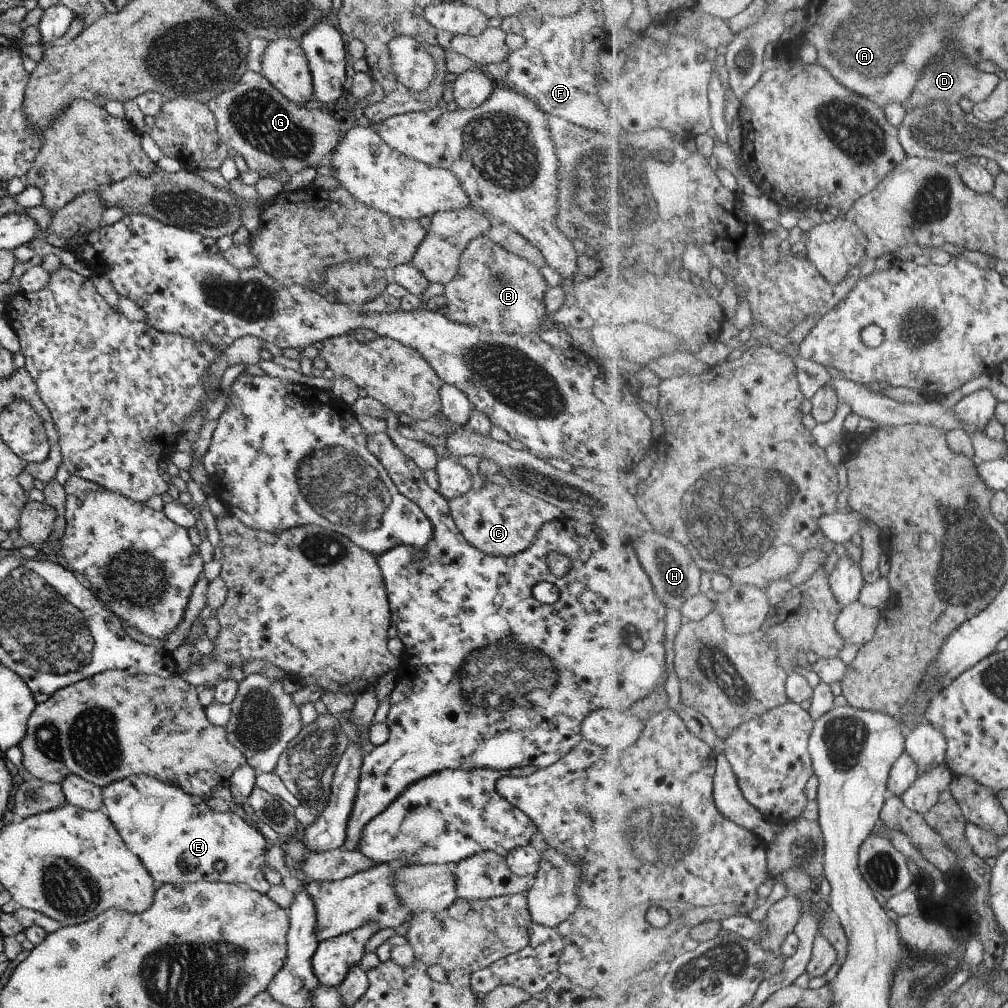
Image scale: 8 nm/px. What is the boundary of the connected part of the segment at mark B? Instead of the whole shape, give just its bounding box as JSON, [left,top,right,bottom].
[443,234,549,337]

